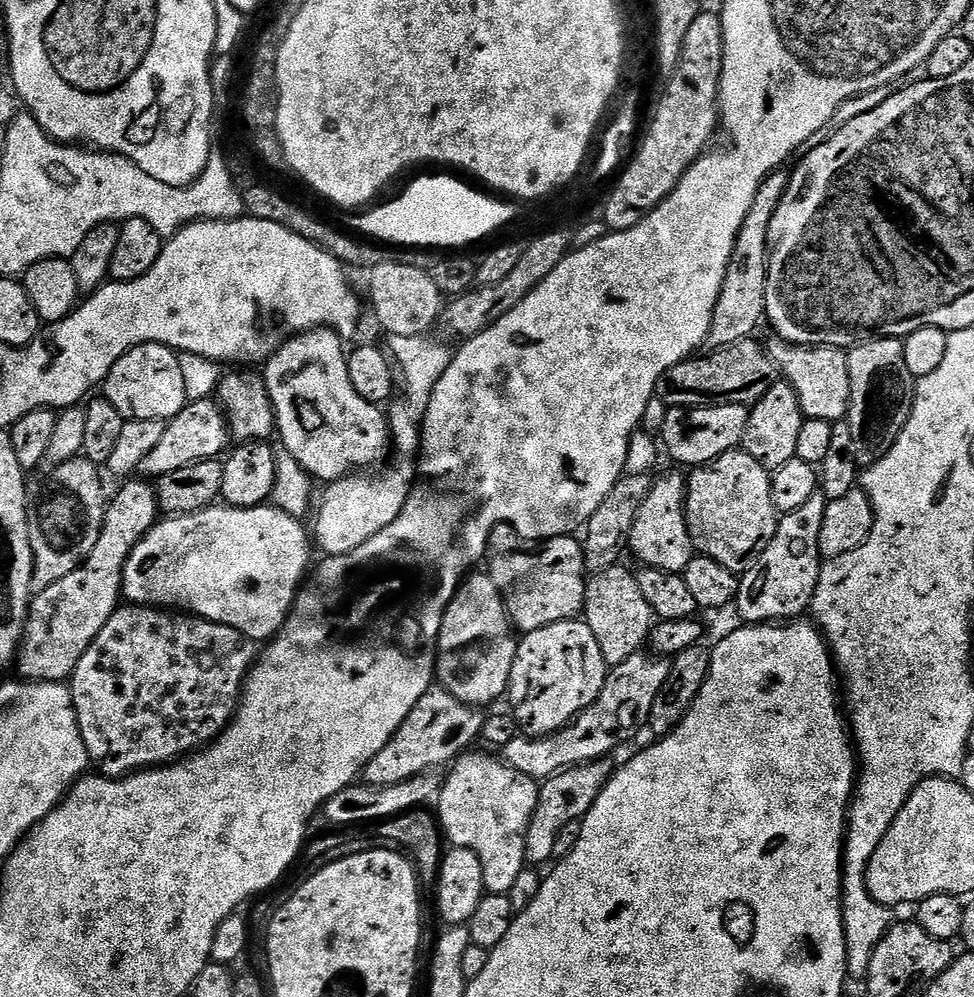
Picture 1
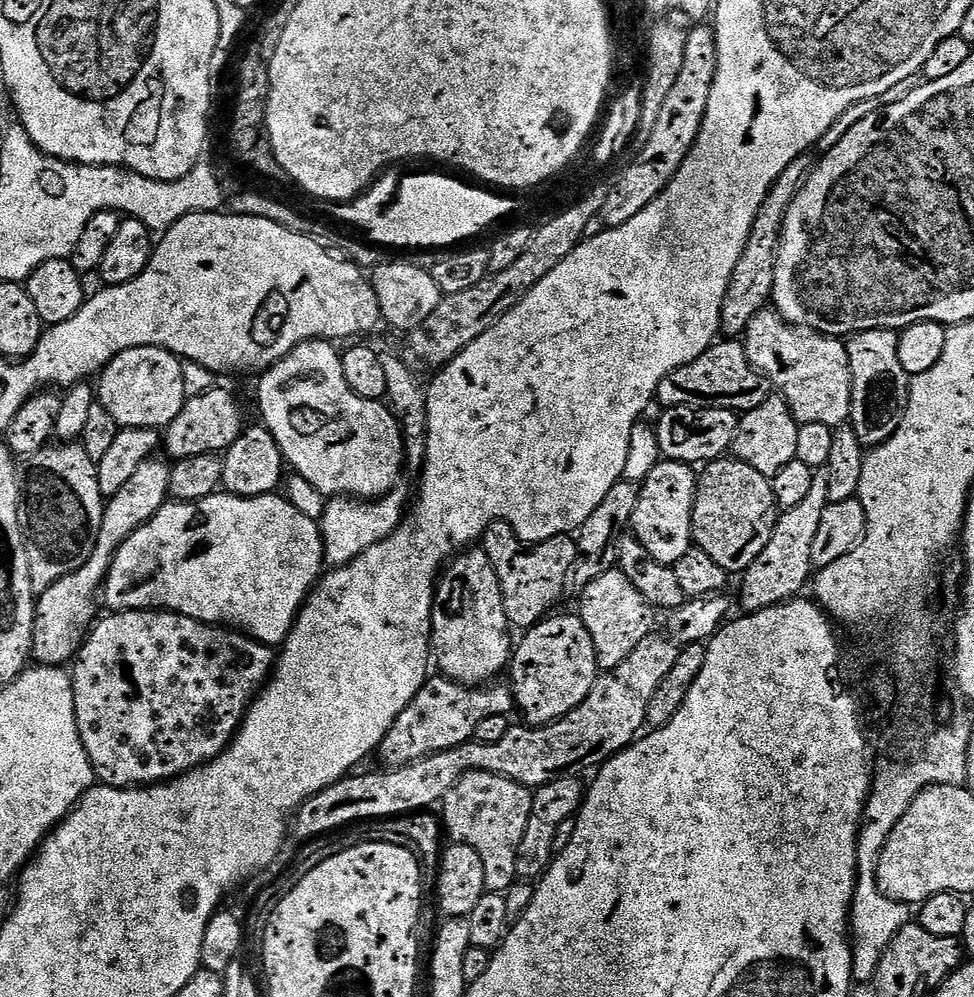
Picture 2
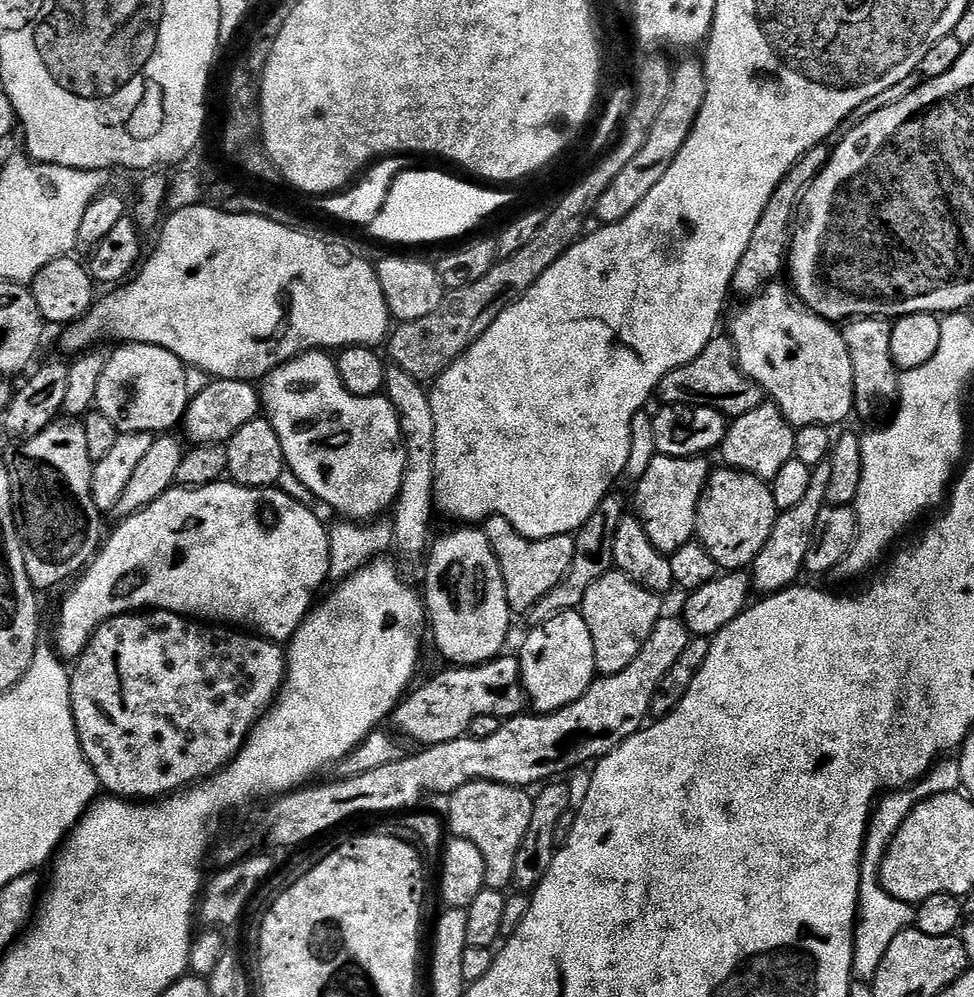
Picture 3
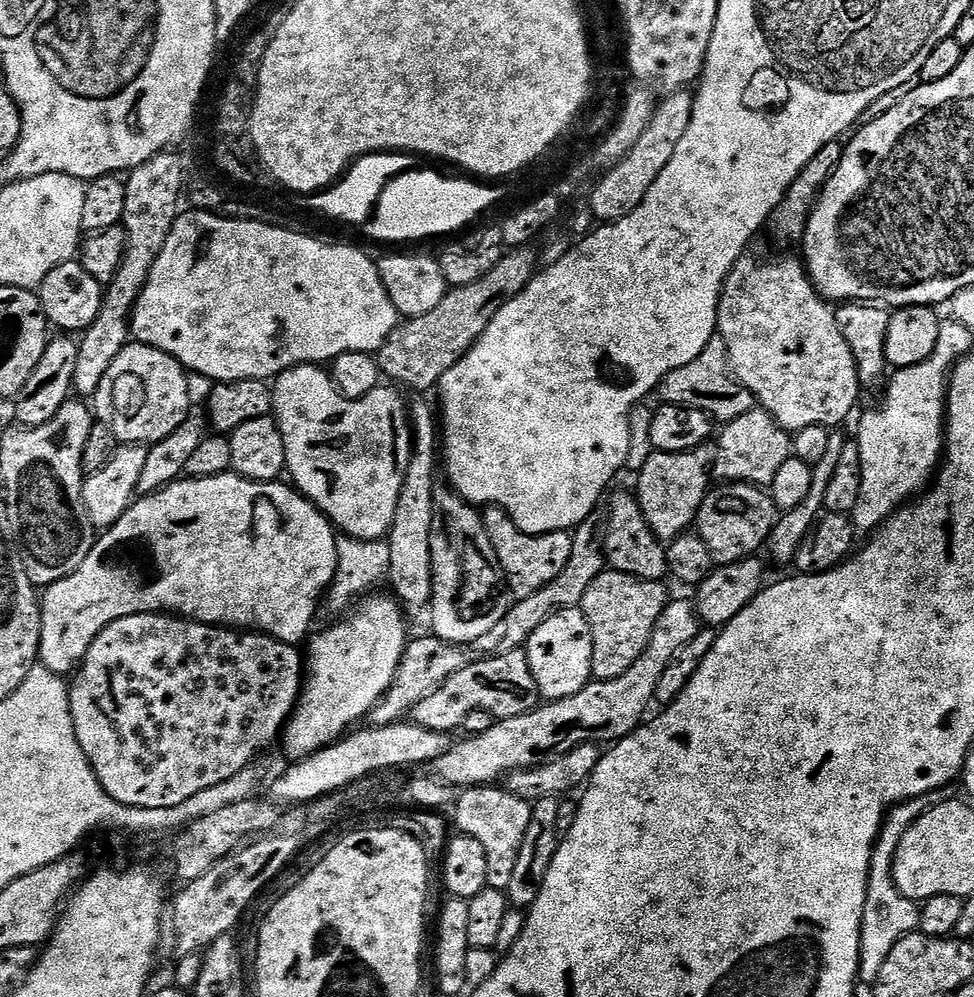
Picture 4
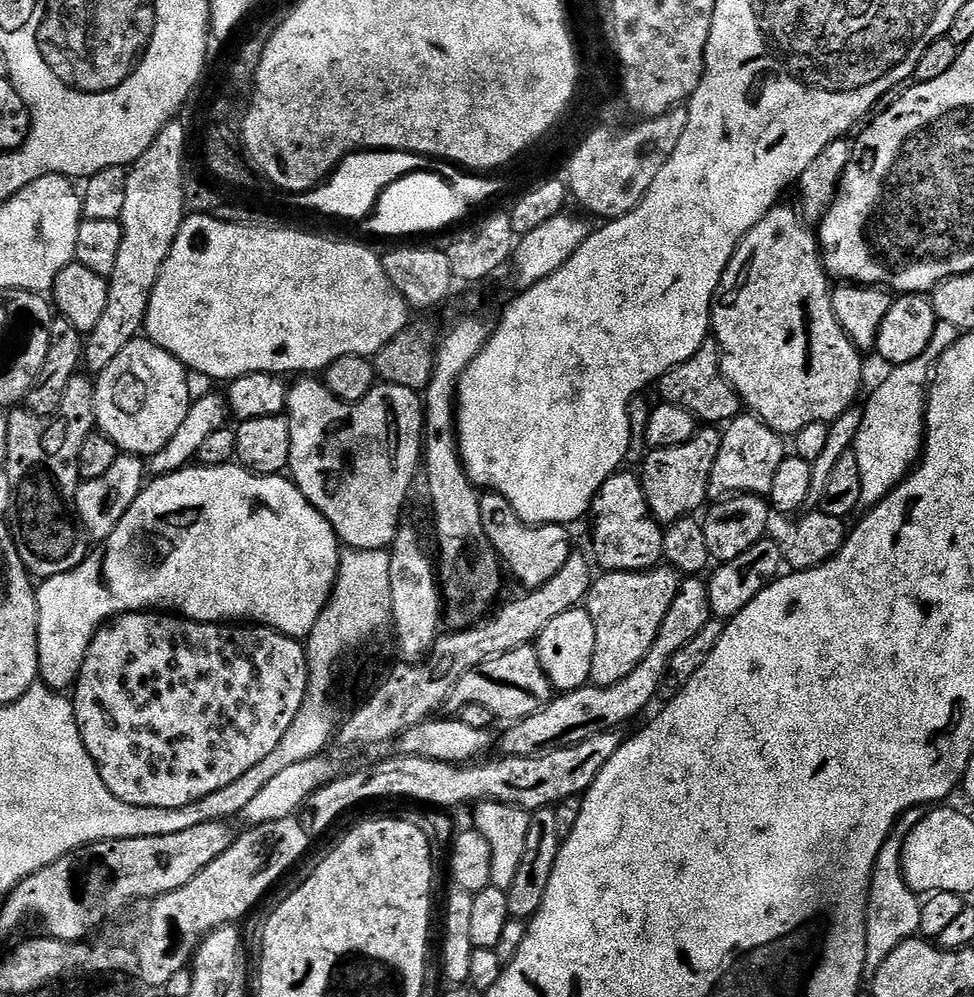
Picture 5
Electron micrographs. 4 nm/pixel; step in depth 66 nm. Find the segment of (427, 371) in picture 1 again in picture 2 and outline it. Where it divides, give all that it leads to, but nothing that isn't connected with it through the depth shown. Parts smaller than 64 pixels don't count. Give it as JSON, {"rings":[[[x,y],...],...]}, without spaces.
{"rings":[[[397,486],[377,500],[357,500],[355,498],[332,498],[327,501],[324,513],[318,516],[320,536],[324,539],[324,562],[329,569],[346,566],[358,554],[370,550],[382,542],[394,530],[405,523],[404,507],[408,504],[408,492]]]}

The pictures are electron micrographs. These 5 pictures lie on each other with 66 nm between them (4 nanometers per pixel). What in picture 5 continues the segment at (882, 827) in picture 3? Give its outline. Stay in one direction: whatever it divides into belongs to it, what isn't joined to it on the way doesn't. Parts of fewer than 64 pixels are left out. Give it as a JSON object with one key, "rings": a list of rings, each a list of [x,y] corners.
{"rings":[[[911,808],[900,816],[892,833],[886,838],[882,850],[876,859],[872,871],[872,885],[868,891],[868,925],[866,926],[866,962],[865,969],[869,973],[876,972],[884,959],[902,943],[911,940],[920,930],[921,897],[909,888],[904,880],[904,840],[920,821],[922,812],[919,808]]]}

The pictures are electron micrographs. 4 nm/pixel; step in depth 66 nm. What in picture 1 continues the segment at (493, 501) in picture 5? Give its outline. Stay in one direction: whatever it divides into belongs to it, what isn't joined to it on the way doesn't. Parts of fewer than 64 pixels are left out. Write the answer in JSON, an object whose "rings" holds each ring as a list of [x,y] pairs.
{"rings":[[[508,524],[494,526],[488,539],[486,571],[494,586],[498,586],[508,618],[517,633],[542,630],[542,626],[550,626],[554,622],[575,620],[583,613],[588,580],[584,567],[584,545],[575,535],[534,541],[522,538]]]}

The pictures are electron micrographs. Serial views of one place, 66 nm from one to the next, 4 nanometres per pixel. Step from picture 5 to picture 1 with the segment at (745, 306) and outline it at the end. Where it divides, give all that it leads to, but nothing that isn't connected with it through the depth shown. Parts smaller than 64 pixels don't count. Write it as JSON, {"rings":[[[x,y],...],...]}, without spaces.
{"rings":[[[779,338],[767,341],[766,351],[776,364],[779,375],[798,394],[798,402],[807,419],[840,422],[847,417],[848,403],[852,397],[847,351],[839,348],[809,348]]]}

